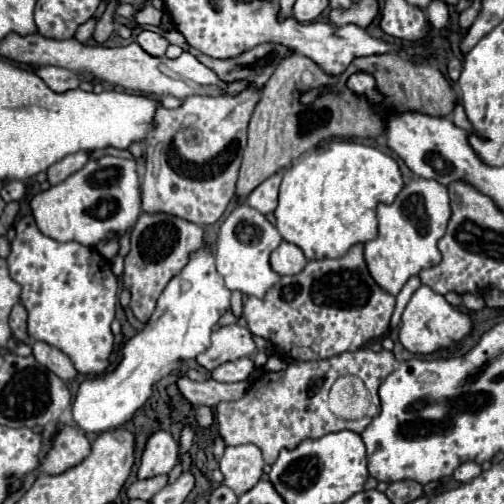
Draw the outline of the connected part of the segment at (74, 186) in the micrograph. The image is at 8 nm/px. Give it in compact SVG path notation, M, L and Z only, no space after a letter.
M109 155L109 167L101 167L99 161L87 161L83 169L69 175L63 183L35 195L31 201L31 211L41 233L45 233L47 237L53 237L55 241L77 241L85 247L95 247L97 243L113 235L121 237L125 231L129 231L135 225L141 213L139 175L137 175L135 159L121 159L121 157Z

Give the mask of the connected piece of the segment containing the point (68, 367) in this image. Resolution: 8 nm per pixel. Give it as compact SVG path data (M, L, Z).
M35 341L33 343L33 357L43 367L47 367L57 377L61 377L63 381L69 381L69 379L75 377L75 367L73 367L71 359L65 353L61 353L59 349L55 349L53 345L47 345L43 341Z

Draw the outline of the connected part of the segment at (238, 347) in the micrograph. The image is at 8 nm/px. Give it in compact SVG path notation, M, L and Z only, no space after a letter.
M227 325L219 327L211 335L211 347L203 353L199 353L197 363L205 367L207 371L213 371L215 367L235 361L241 357L251 357L255 353L255 341L247 327L241 325Z

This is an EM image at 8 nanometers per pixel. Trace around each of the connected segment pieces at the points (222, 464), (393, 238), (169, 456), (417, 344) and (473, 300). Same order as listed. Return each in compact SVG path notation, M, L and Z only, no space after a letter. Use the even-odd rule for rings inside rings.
M237 445L225 447L225 453L219 461L219 469L223 473L223 483L235 491L235 495L243 495L257 485L263 475L263 457L257 445Z
M411 179L409 183L405 183L391 205L379 203L379 235L377 239L365 243L365 261L377 285L391 295L397 295L411 275L417 275L421 269L437 265L441 261L437 241L443 237L449 217L451 207L447 187L433 179Z
M157 431L149 437L137 471L139 479L149 479L161 473L169 473L177 463L177 441L167 431Z
M421 285L409 299L403 317L401 317L401 331L399 331L399 341L403 347L411 353L419 355L429 355L437 349L445 349L451 343L461 341L467 333L471 331L471 319L469 315L457 311L451 307L443 295L431 291L427 285Z
M463 295L463 305L469 309L469 311L479 311L485 307L485 301L481 295Z

